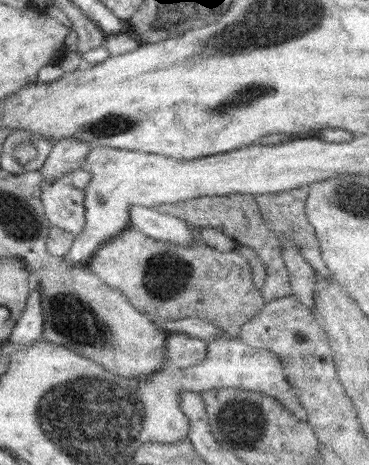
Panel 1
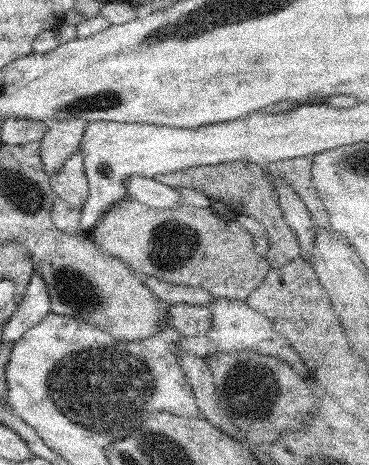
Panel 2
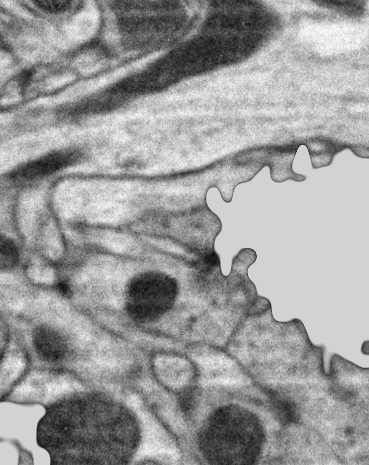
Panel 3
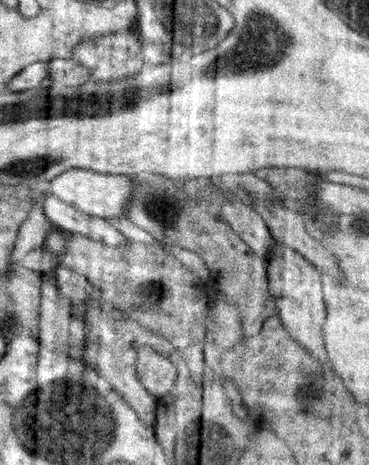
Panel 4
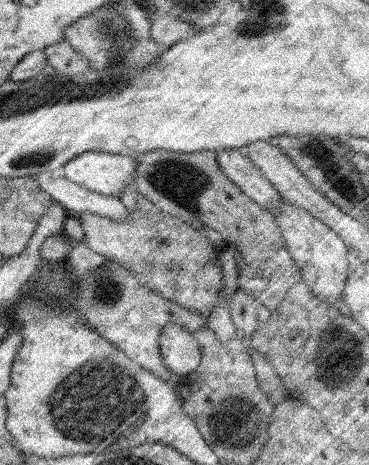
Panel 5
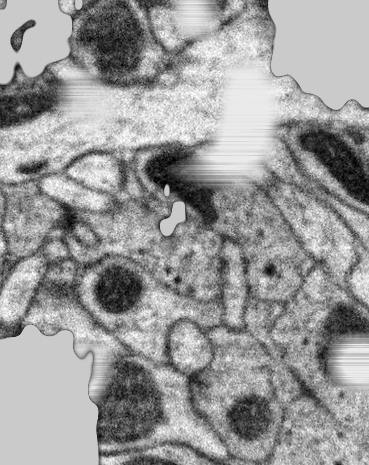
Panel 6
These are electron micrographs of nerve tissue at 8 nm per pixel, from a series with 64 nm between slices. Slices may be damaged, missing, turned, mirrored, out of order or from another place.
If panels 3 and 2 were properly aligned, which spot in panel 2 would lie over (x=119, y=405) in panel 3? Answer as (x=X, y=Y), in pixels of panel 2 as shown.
(x=138, y=353)

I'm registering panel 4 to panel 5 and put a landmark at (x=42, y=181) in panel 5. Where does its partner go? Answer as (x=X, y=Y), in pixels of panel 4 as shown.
(x=27, y=194)

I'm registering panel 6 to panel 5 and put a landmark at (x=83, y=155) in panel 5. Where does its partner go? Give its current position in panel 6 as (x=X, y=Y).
(x=88, y=157)

